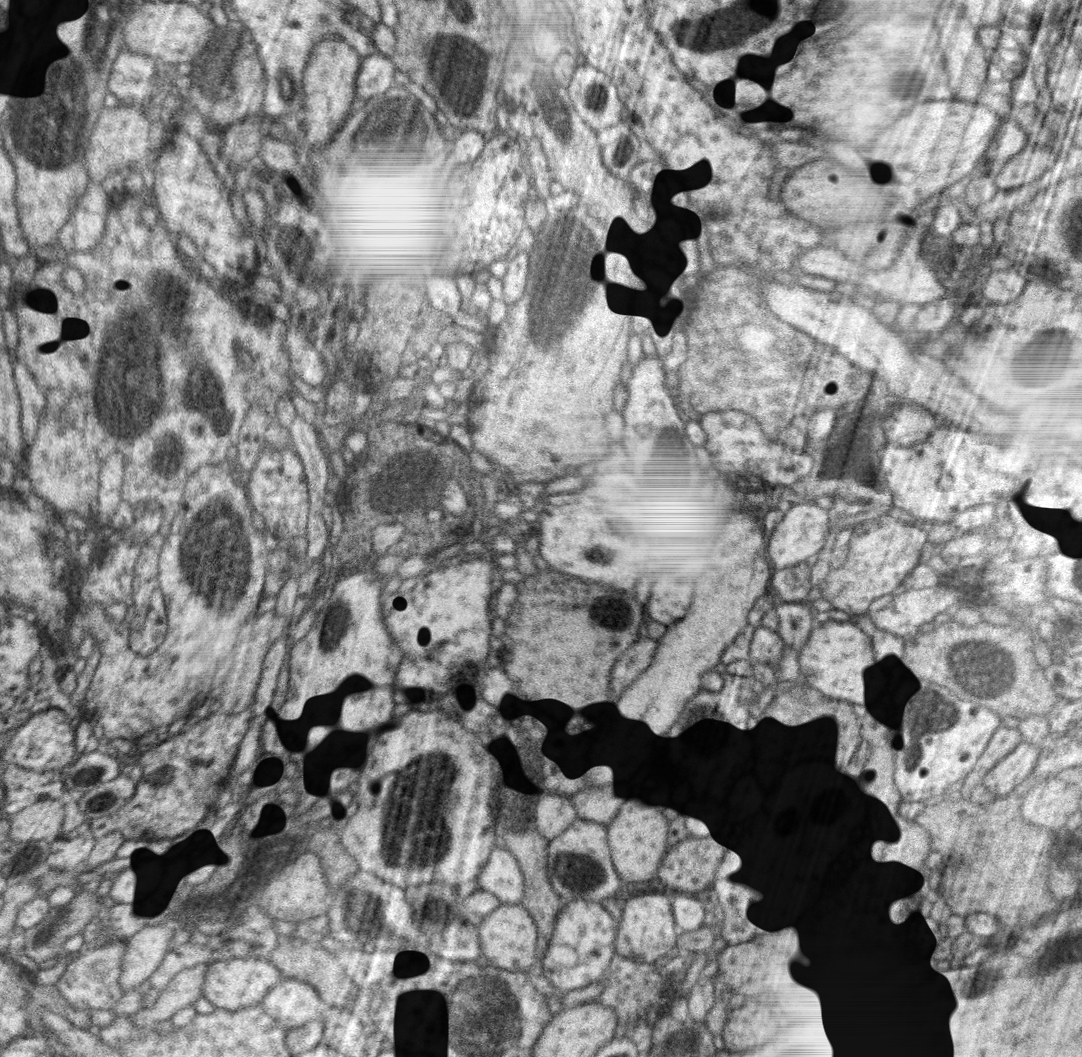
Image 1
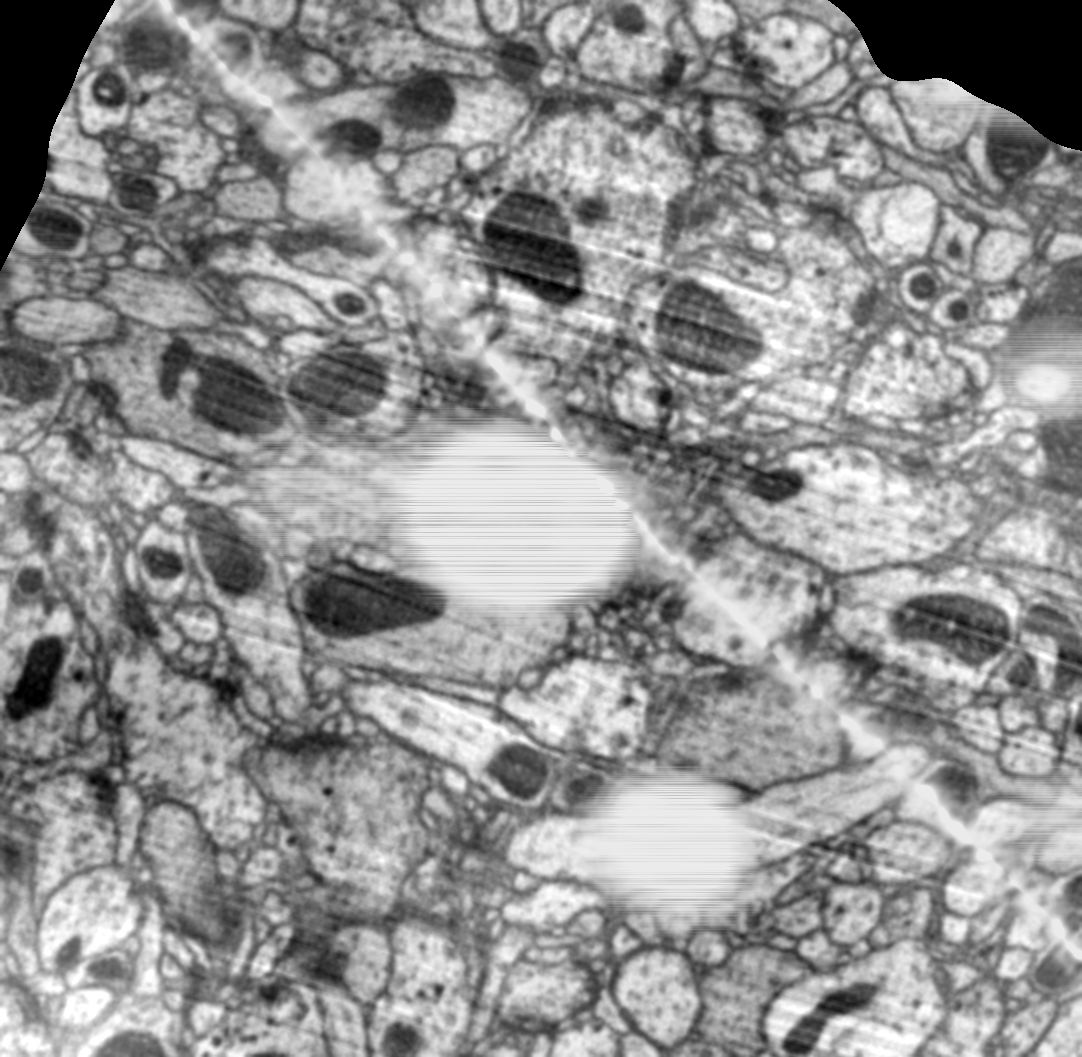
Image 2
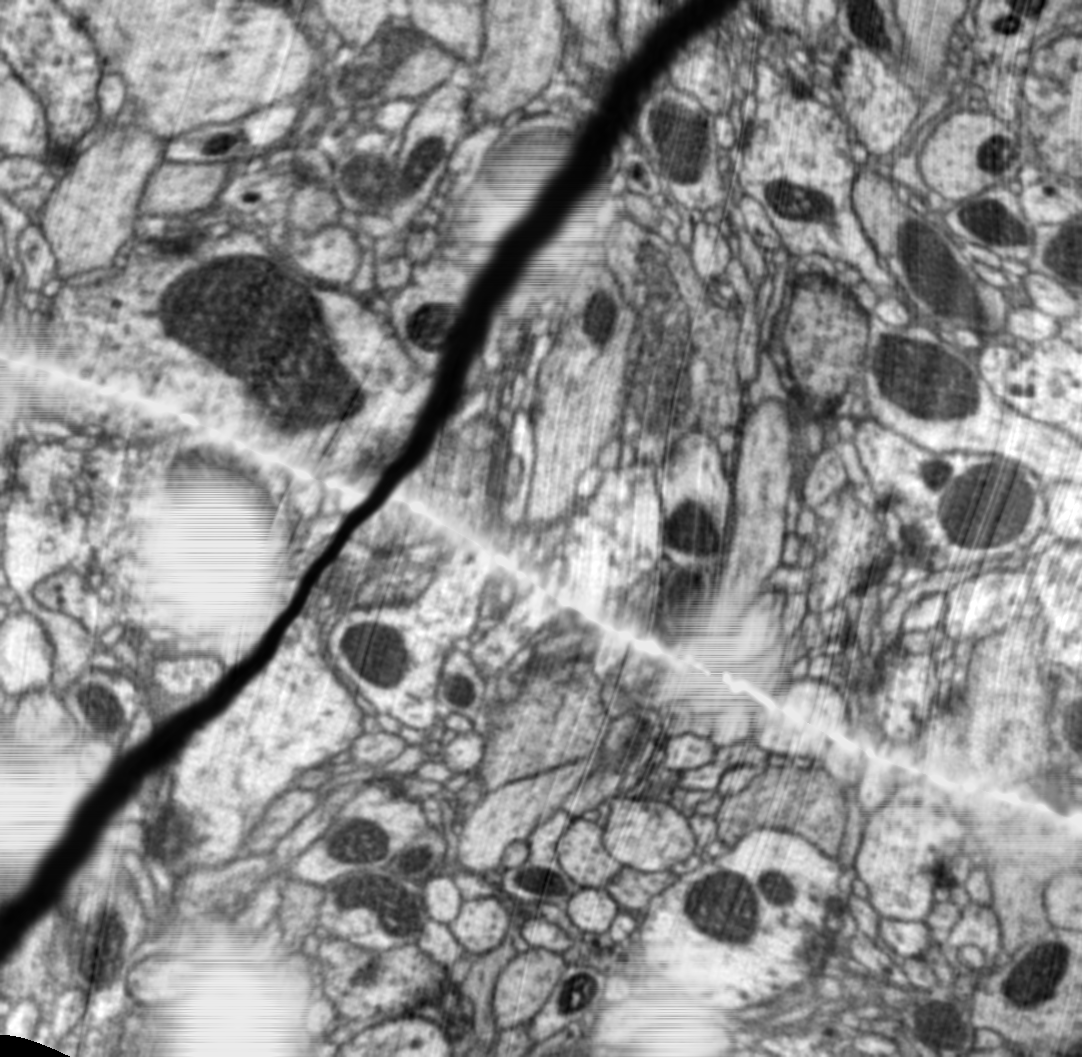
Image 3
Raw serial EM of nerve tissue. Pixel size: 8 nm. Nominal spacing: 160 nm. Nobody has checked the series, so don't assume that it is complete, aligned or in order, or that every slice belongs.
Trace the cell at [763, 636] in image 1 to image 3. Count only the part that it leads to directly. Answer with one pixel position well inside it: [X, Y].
[732, 725]

